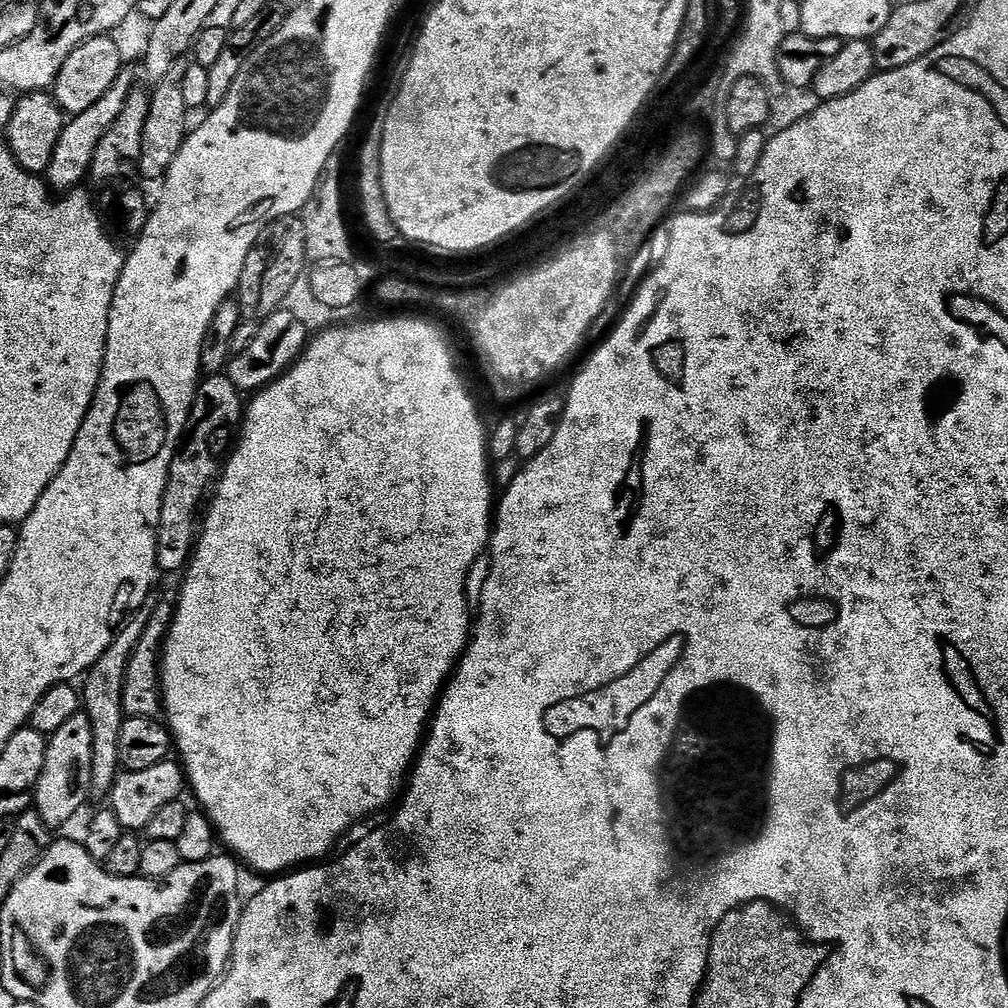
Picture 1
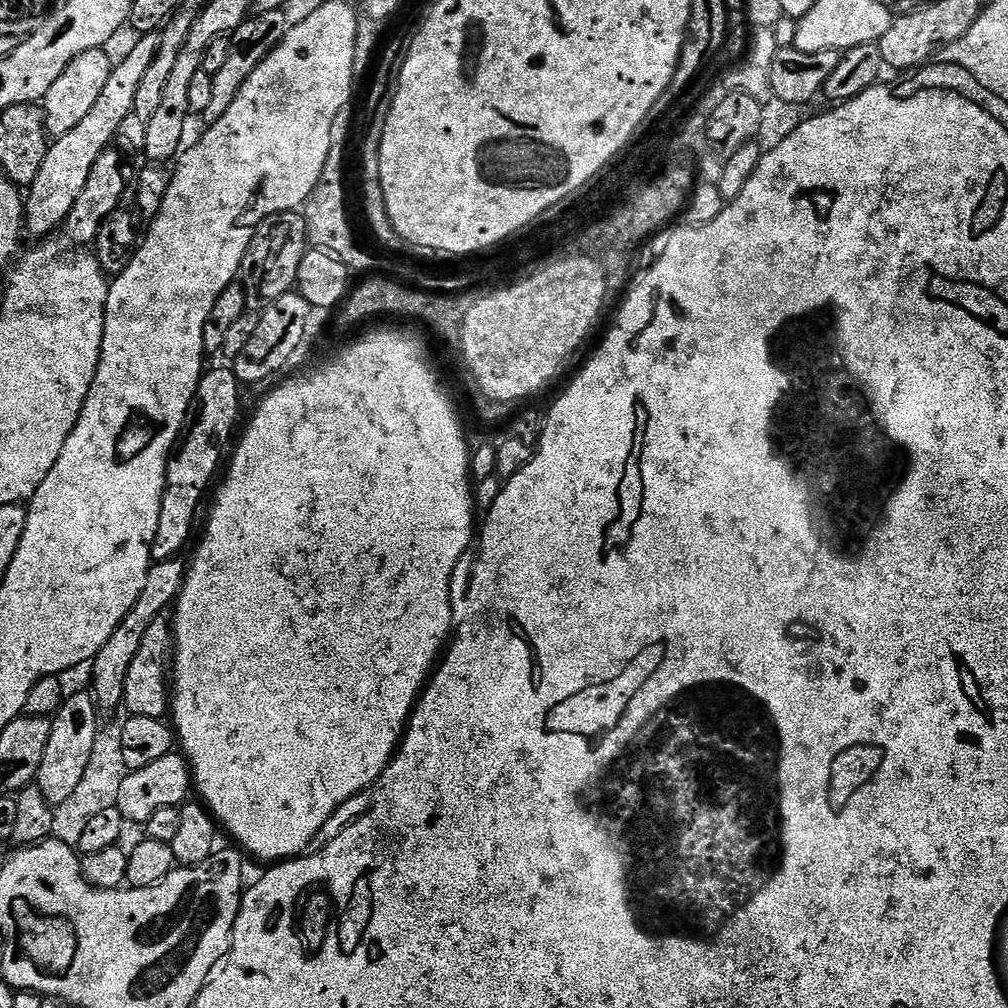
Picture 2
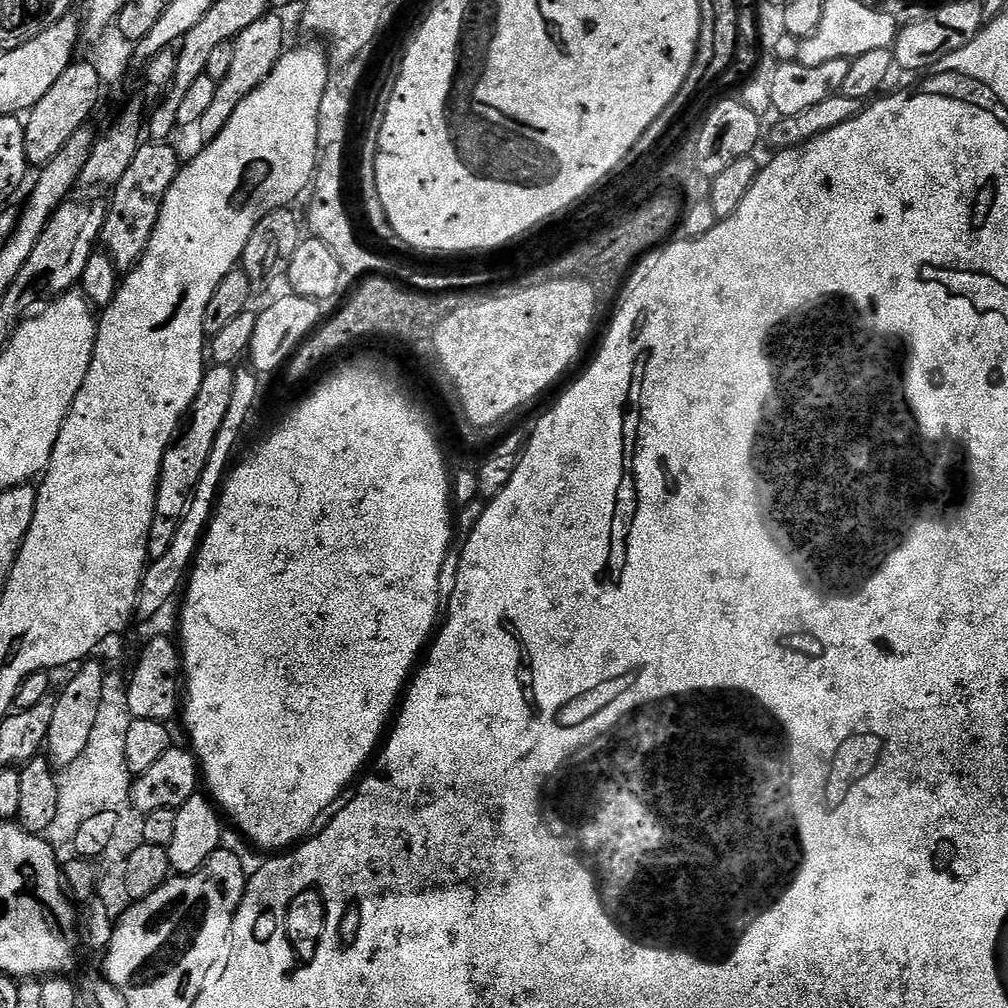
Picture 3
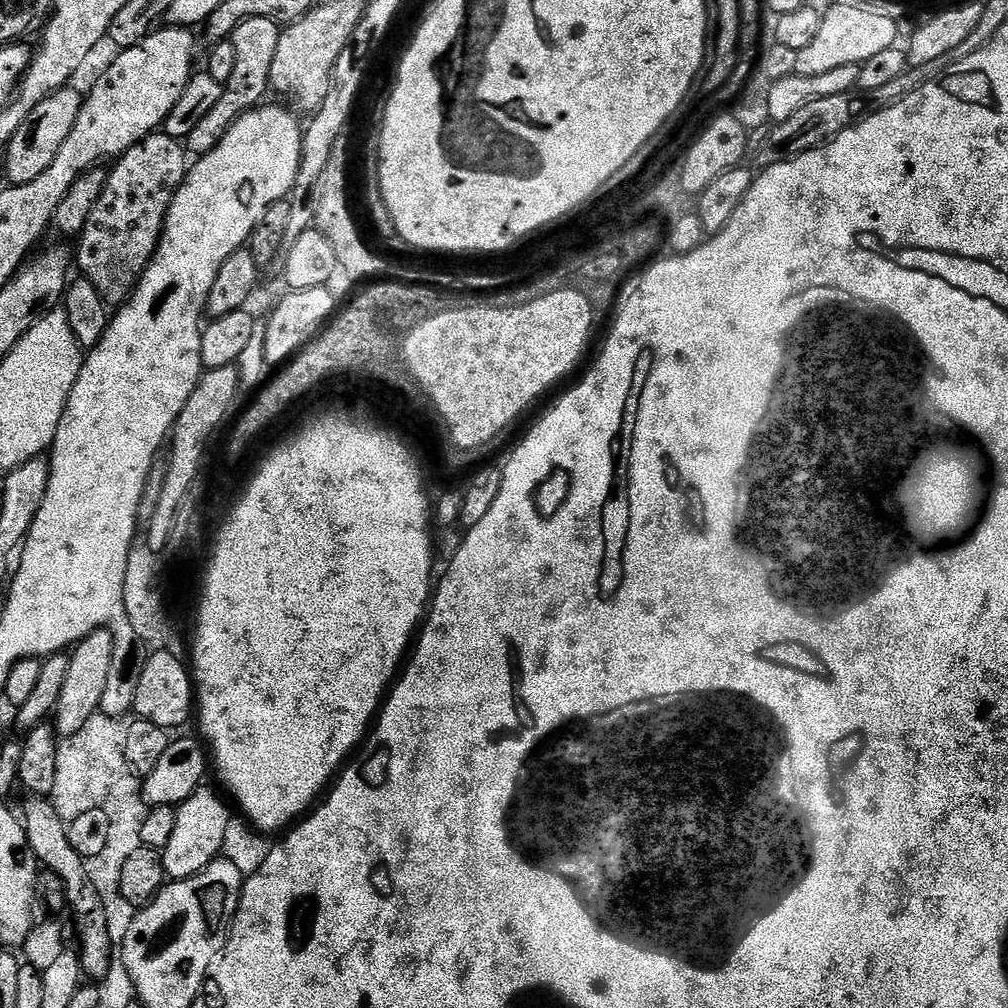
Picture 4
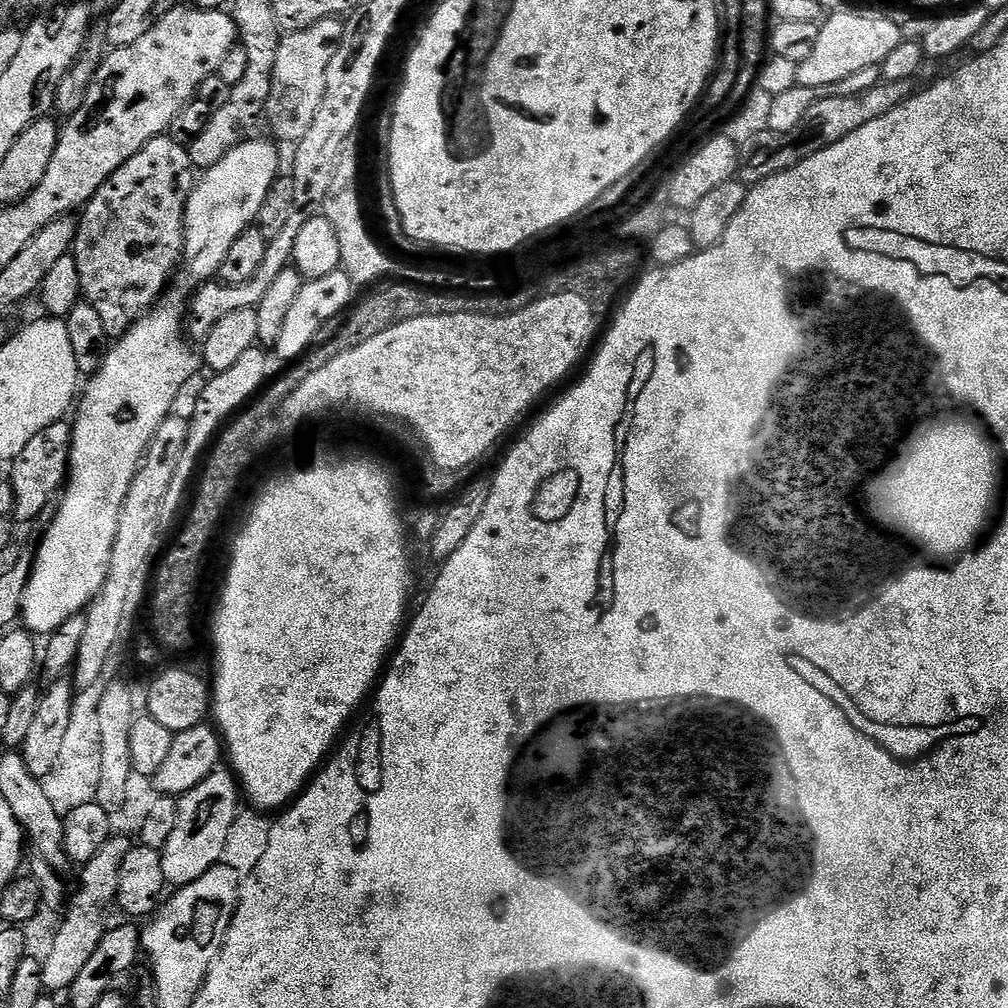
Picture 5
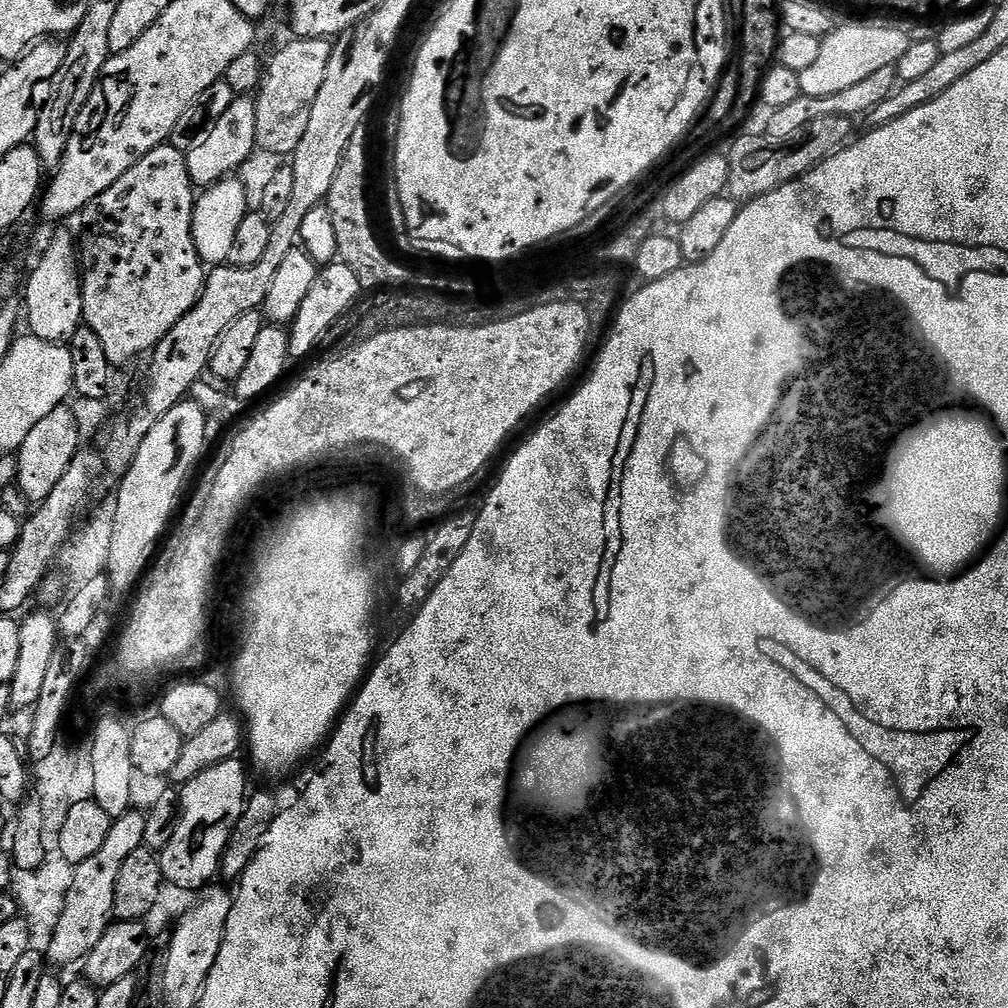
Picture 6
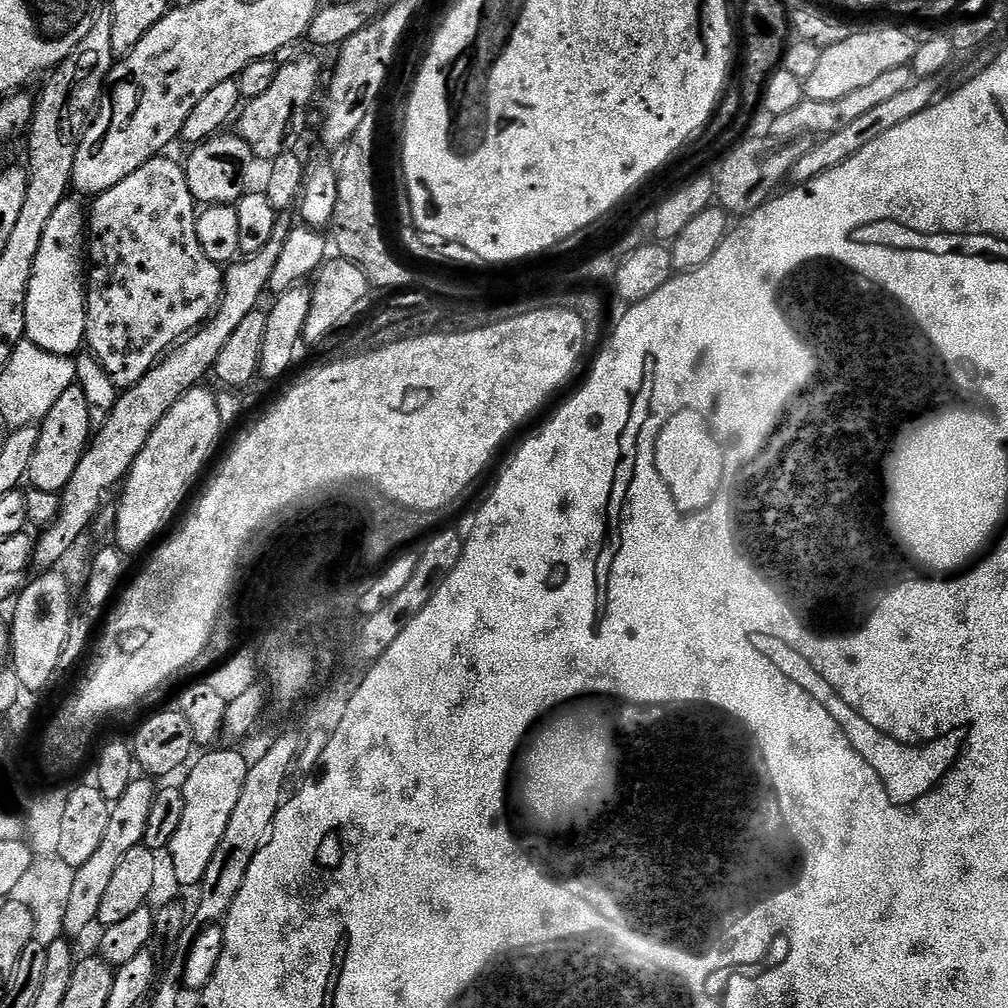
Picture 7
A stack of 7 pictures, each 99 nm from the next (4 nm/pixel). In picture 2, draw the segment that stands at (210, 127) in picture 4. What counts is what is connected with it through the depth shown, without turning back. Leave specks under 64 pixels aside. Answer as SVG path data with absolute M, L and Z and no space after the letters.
M270 10L270 14L252 14L248 19L238 26L238 30L230 36L230 55L226 58L226 63L222 65L222 70L212 76L214 82L214 95L210 97L210 102L206 110L202 113L202 120L205 125L218 122L230 106L234 106L234 98L238 98L238 90L246 86L246 78L258 70L258 66L274 49L286 38L290 27L289 13L285 10Z

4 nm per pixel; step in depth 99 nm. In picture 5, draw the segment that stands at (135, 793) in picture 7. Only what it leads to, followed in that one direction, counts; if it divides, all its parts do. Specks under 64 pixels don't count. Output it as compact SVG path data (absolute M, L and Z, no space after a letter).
M112 835L79 869L80 889L76 893L71 893L67 901L67 908L63 912L62 919L59 921L57 930L57 942L51 955L48 955L42 963L42 986L45 993L57 994L56 992L67 993L72 987L74 978L78 978L78 973L82 971L88 959L98 950L98 942L102 942L106 925L104 925L104 911L110 909L116 903L118 894L118 874L122 871L122 858L130 854L134 847L133 841L127 836Z

